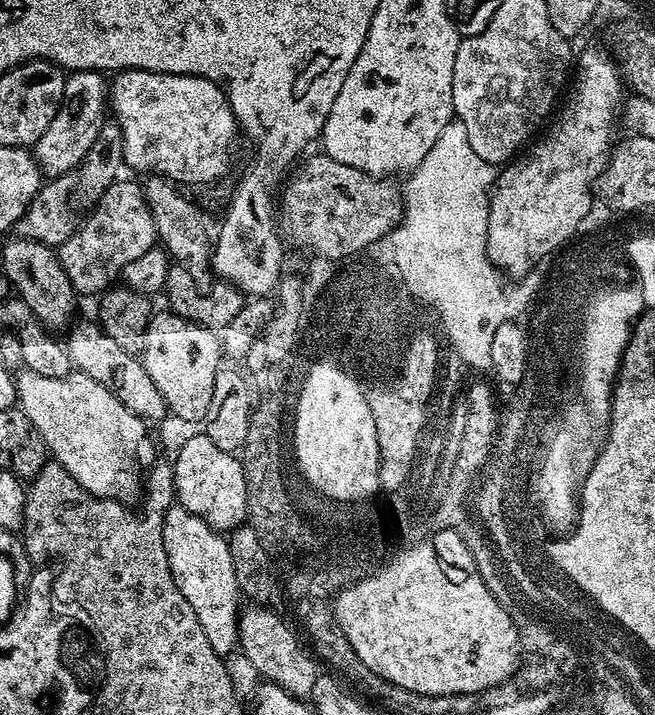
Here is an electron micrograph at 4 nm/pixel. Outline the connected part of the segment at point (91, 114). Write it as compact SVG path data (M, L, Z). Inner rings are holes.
M82 68L64 77L65 101L54 114L54 122L46 126L46 134L34 146L36 164L45 177L55 178L75 173L87 154L95 146L99 131L106 121L106 101L109 81L100 70ZM105 112L105 115L104 115Z

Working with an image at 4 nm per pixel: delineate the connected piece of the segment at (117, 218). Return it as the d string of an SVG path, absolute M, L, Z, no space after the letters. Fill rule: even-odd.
M120 178L116 183L103 189L93 208L96 209L93 210L92 217L85 224L83 221L72 233L72 237L60 245L58 255L62 270L66 270L66 278L70 278L76 293L81 297L93 296L93 298L96 298L107 292L121 279L124 267L130 262L134 262L134 258L146 254L146 250L157 247L158 237L152 211L149 210L148 204L144 201L141 189L137 185L135 188L125 178Z

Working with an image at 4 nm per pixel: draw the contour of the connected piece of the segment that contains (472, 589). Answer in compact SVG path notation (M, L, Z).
M442 529L440 532L433 533L429 539L423 540L422 546L419 546L416 551L408 552L408 555L401 556L399 562L392 564L387 571L381 572L380 576L376 576L375 580L364 582L359 579L357 582L337 592L334 597L334 623L344 633L352 651L360 659L361 663L376 676L380 676L381 679L387 681L389 685L405 688L423 696L474 695L496 688L511 681L516 674L518 669L518 663L516 663L516 643L521 643L522 637L517 632L510 614L496 600L491 590L487 588L480 570L481 568L477 566L475 559L472 557L467 542L459 535L457 529Z

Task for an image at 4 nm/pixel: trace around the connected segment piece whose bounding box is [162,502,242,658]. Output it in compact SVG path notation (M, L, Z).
M178 502L164 513L162 538L172 577L178 590L182 590L182 598L186 598L194 614L198 614L198 622L202 622L210 646L214 646L220 657L228 657L237 651L240 642L242 604L239 600L242 600L242 593L234 578L234 562L230 558L227 539Z

